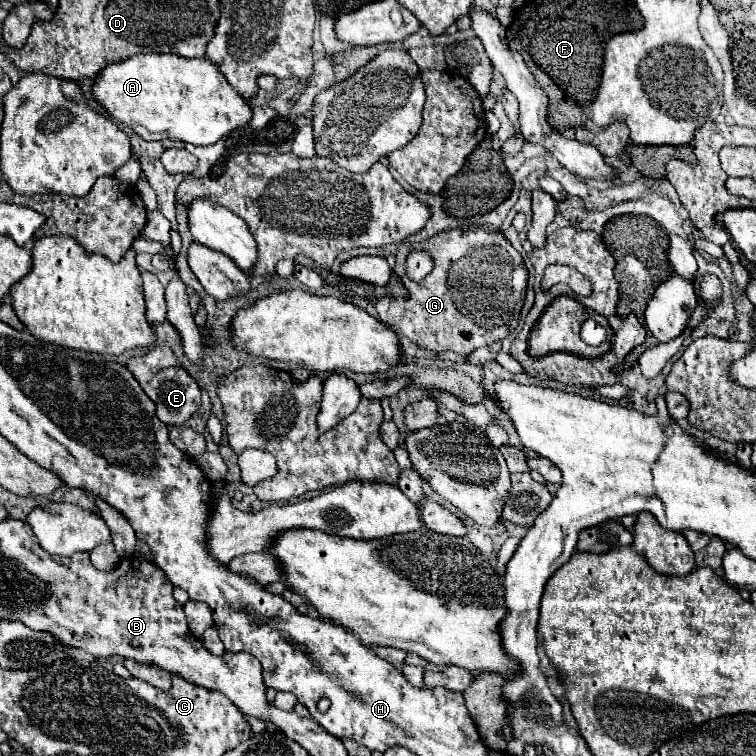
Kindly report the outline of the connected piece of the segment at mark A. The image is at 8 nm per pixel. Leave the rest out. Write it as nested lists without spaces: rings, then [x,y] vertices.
[[[138,53],[116,65],[108,65],[96,77],[92,93],[96,101],[102,103],[116,121],[134,127],[136,133],[146,141],[180,139],[192,145],[212,145],[226,133],[246,125],[252,119],[252,109],[248,101],[226,81],[226,77],[216,69],[212,61],[198,57],[186,59],[180,55],[164,53]]]

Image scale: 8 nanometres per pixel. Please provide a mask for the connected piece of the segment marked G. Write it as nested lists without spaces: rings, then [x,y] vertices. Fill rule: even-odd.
[[[490,225],[456,227],[422,241],[418,247],[432,253],[434,269],[420,283],[408,279],[398,245],[394,275],[406,285],[410,297],[382,297],[376,301],[378,317],[390,323],[398,335],[434,353],[454,351],[468,357],[474,349],[502,341],[516,329],[526,297],[528,271],[520,253],[500,231]]]

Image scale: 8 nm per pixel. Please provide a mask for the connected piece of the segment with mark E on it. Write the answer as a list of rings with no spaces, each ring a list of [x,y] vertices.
[[[154,347],[150,353],[132,357],[128,361],[128,369],[138,379],[144,393],[156,403],[156,417],[166,425],[184,425],[192,413],[200,407],[200,387],[186,373],[184,367],[164,367],[164,363],[178,363],[176,355],[168,347]]]

